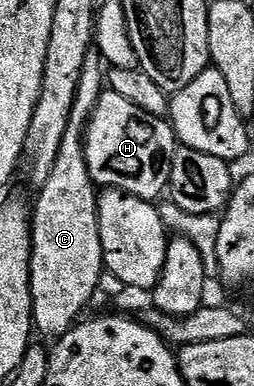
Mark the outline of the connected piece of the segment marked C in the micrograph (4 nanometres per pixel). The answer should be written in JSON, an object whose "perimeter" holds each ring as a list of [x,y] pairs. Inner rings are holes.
{"perimeter":[[[91,50],[80,74],[80,86],[76,90],[76,102],[72,102],[72,118],[68,118],[68,130],[64,130],[64,142],[60,142],[60,154],[56,154],[56,166],[48,174],[48,182],[37,189],[38,201],[32,204],[30,233],[32,234],[32,258],[30,259],[30,293],[34,311],[33,327],[42,336],[57,338],[69,332],[79,323],[82,311],[90,304],[94,291],[99,291],[104,280],[102,243],[98,225],[99,189],[88,170],[86,161],[86,127],[100,102],[108,76],[104,71],[104,61],[97,51]]]}

